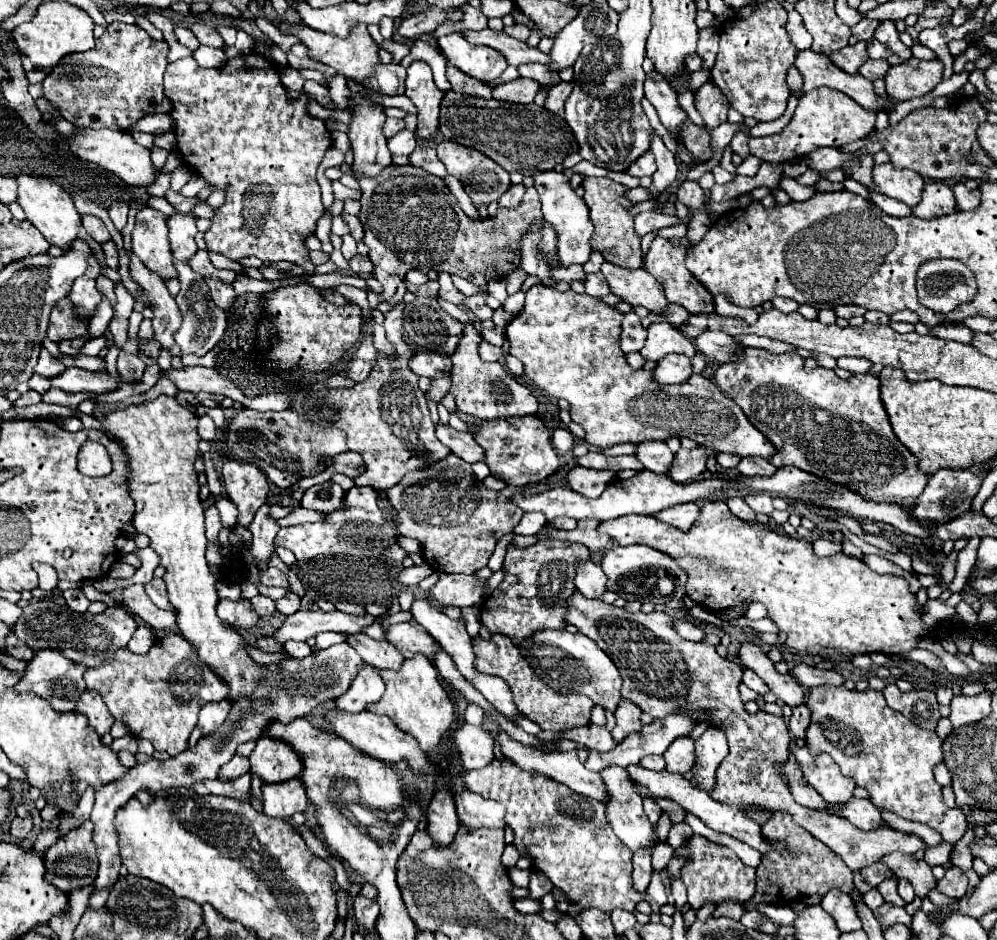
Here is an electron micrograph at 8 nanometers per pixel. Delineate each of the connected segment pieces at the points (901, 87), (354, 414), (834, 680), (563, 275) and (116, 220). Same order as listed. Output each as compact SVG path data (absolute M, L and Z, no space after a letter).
M909 58L903 64L891 66L885 74L887 94L897 100L927 96L939 82L943 74L941 60L919 60Z
M405 302L393 306L393 310L385 314L387 338L397 346L397 358L389 362L381 354L375 370L361 384L355 384L353 388L329 390L321 408L321 412L333 408L339 410L339 420L333 426L347 434L347 446L359 452L365 460L365 472L353 480L357 486L371 486L375 490L387 490L389 486L395 486L407 472L435 464L451 454L451 450L437 440L433 422L429 418L427 398L417 386L419 376L407 366L413 352L403 340L403 308Z
M797 664L793 670L793 676L805 686L805 688L813 688L813 686L821 686L821 684L831 684L831 686L843 686L845 684L845 676L833 670L819 670L819 668L811 668L807 664Z
M571 265L567 268L554 268L550 270L551 275L557 281L565 281L571 283L573 281L582 281L586 279L582 265Z
M117 200L117 202L113 202L109 206L109 216L111 216L111 222L115 224L117 230L125 228L127 212L129 212L129 202L125 202L125 200Z

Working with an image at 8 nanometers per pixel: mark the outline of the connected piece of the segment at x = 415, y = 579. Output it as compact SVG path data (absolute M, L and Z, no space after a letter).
M419 564L419 566L411 566L411 568L403 568L403 572L399 574L399 582L405 584L405 586L417 586L429 574L433 574L433 568L429 564Z

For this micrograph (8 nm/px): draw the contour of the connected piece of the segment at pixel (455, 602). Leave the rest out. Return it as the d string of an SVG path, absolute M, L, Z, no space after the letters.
M439 574L439 582L431 590L431 598L439 604L451 606L475 606L483 602L485 578L465 576L465 574Z

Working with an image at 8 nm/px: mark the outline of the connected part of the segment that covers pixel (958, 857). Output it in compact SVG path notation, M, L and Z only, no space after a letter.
M969 828L965 832L965 836L961 838L961 842L957 842L957 846L954 845L955 850L950 858L952 865L961 868L968 877L969 886L967 892L972 892L981 879L973 869L973 855L969 848L971 842L973 842L973 828Z

